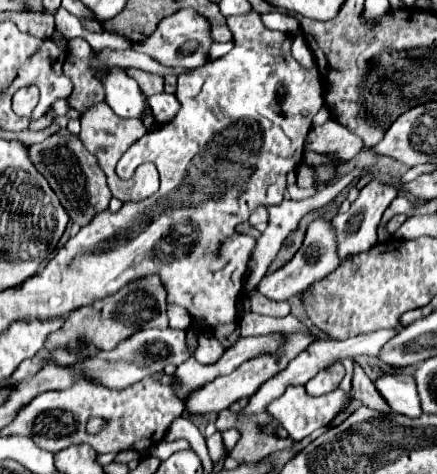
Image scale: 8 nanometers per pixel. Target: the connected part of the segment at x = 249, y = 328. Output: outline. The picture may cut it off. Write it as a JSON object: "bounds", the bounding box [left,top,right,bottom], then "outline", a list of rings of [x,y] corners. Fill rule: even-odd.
{"bounds":[239,311,313,335],"outline":[[[249,311],[247,315],[243,315],[241,323],[239,323],[241,330],[240,335],[263,335],[263,333],[275,333],[275,331],[285,331],[289,333],[289,329],[305,329],[305,333],[313,333],[307,323],[303,323],[301,319],[293,317],[293,315],[287,315],[283,319],[275,319],[275,317],[269,317],[269,315],[259,315],[259,313],[253,313]]]}

